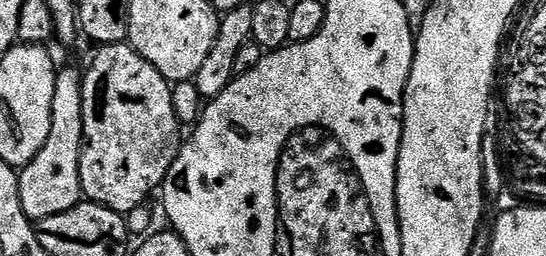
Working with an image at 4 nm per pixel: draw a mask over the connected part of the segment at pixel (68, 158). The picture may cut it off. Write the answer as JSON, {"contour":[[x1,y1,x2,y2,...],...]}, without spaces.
{"contour":[[61,66,54,81,54,105,50,113,50,137,46,145,20,171,22,209,33,221,66,213,82,201,80,189,80,148,84,145,84,118,82,97,84,96,84,71,76,67]]}

